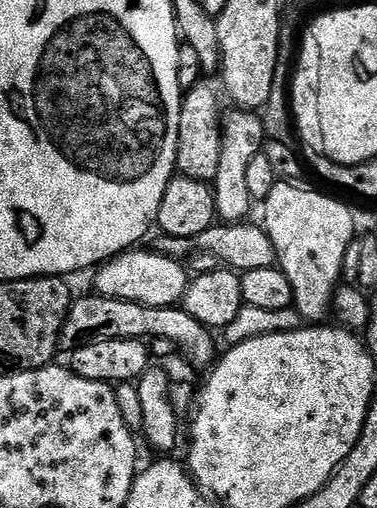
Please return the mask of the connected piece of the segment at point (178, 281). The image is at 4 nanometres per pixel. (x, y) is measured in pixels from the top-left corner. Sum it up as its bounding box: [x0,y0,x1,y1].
[93,249,191,307]

